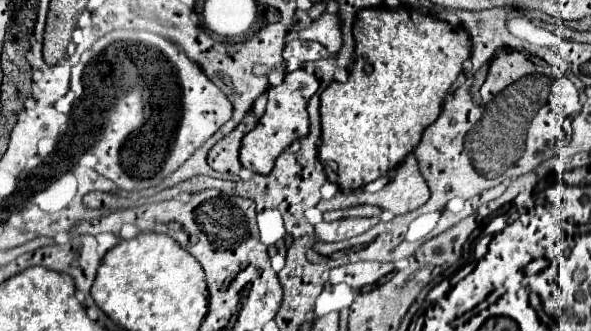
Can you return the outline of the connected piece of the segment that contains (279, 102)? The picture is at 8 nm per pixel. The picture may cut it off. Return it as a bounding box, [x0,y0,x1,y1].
[239,68,319,174]

